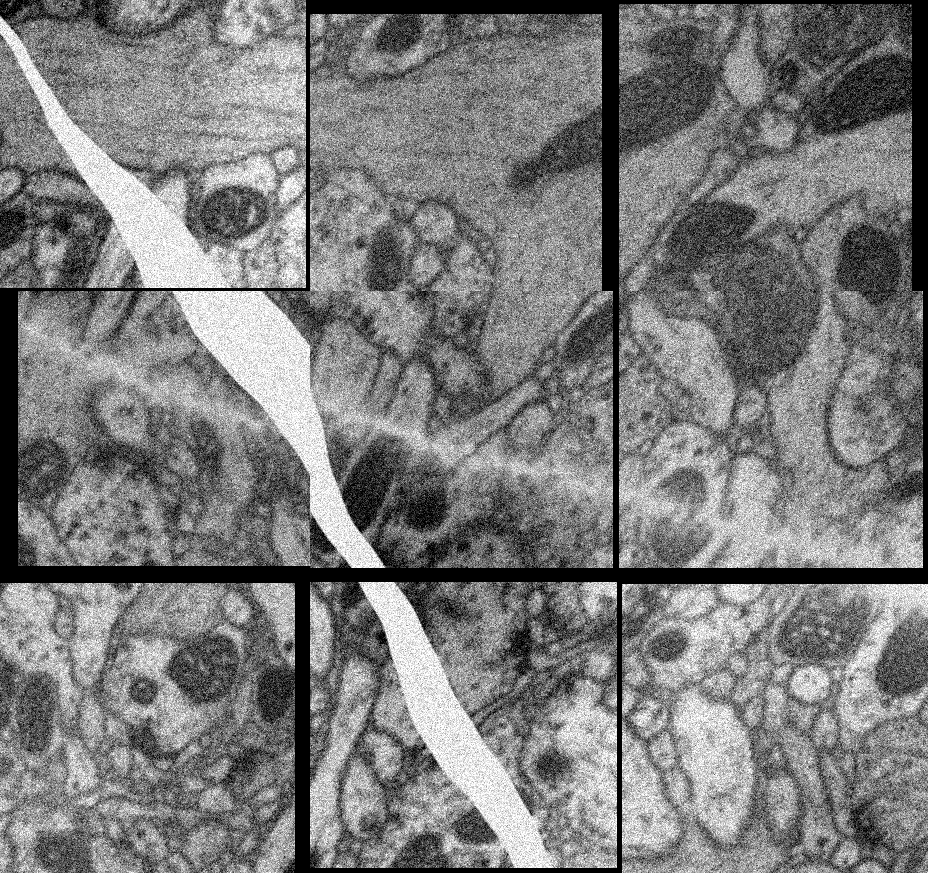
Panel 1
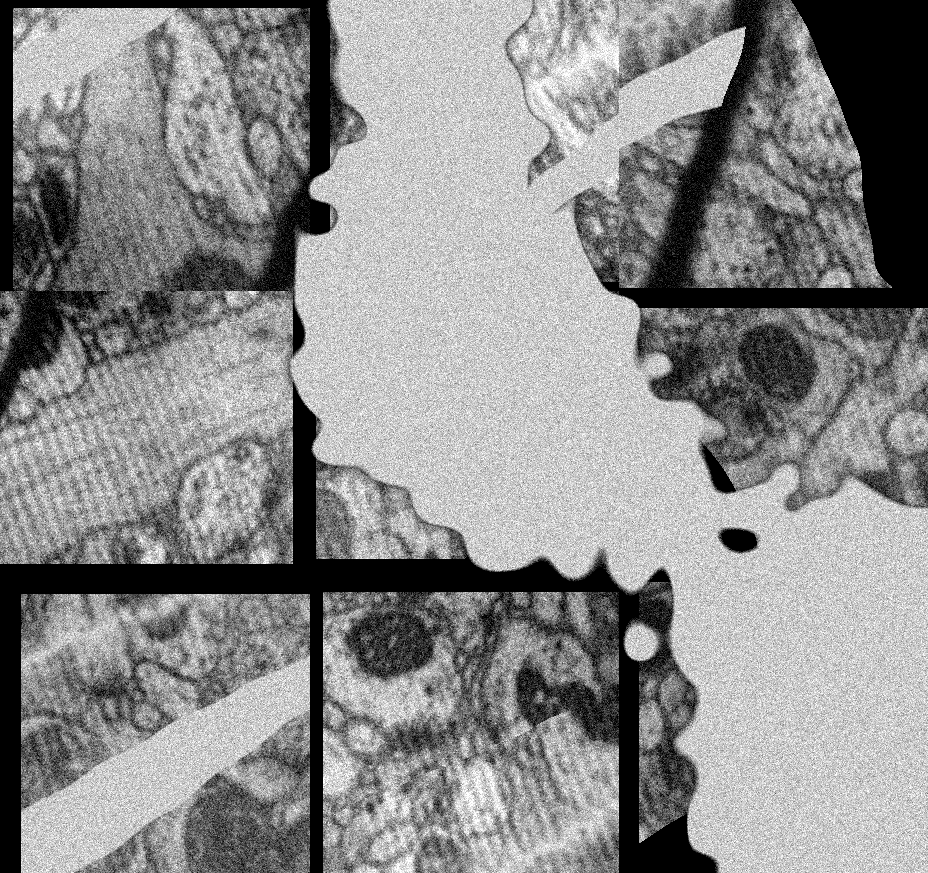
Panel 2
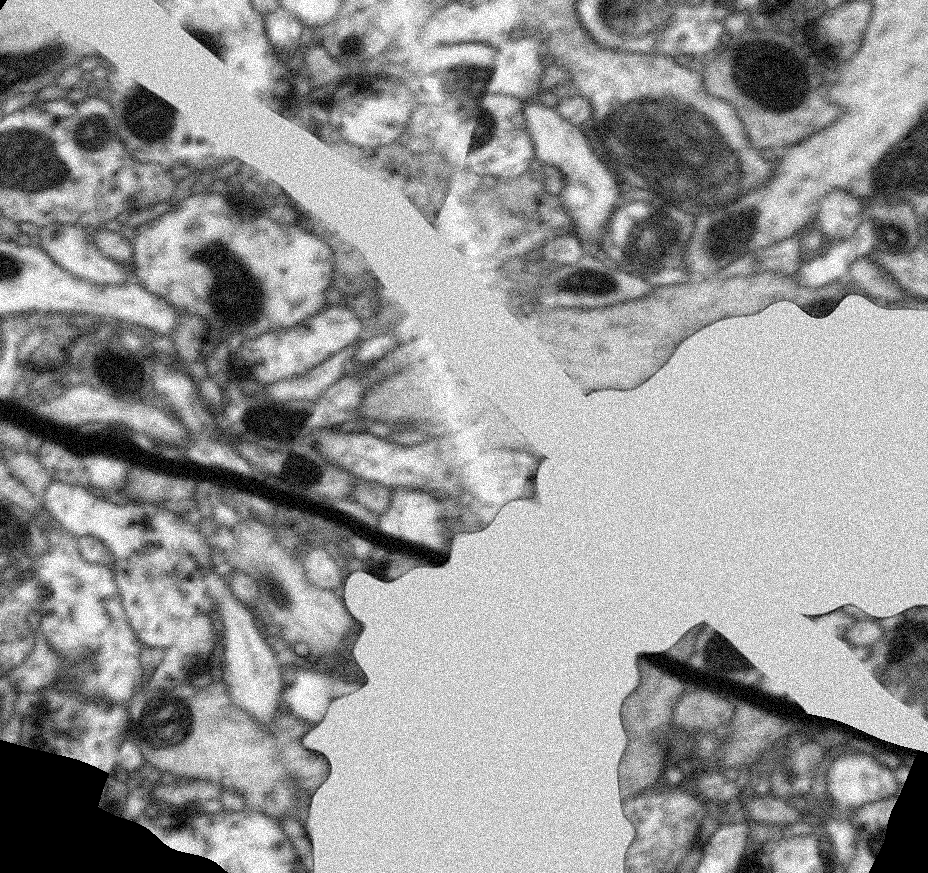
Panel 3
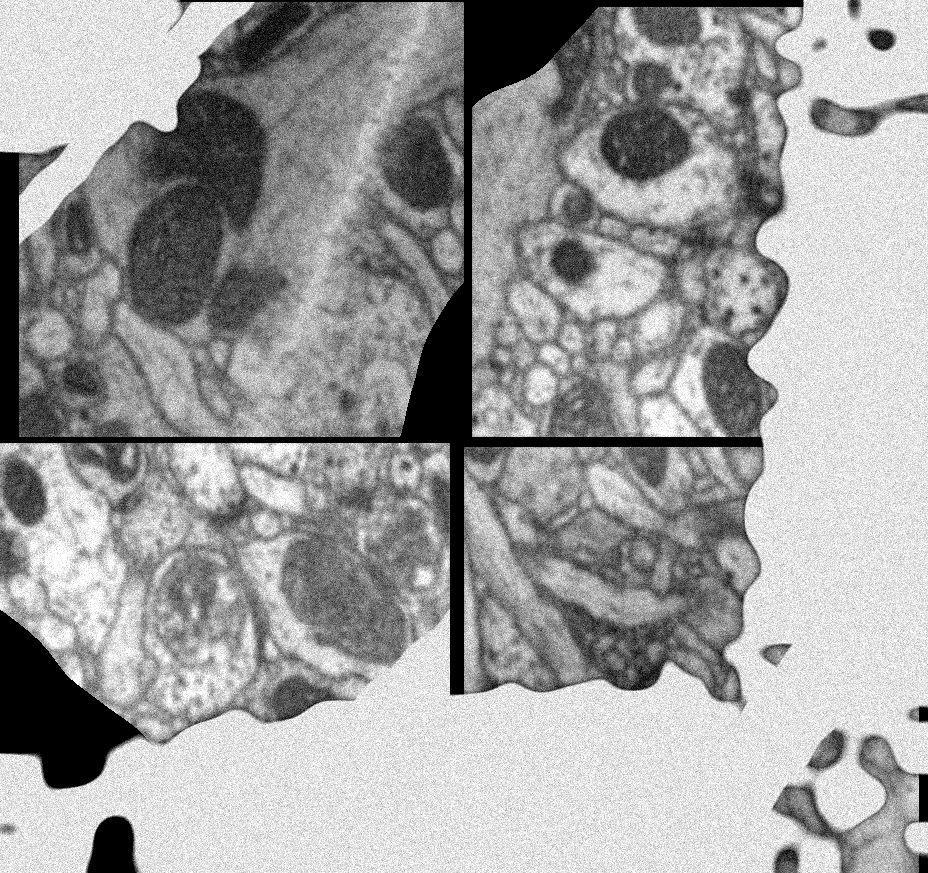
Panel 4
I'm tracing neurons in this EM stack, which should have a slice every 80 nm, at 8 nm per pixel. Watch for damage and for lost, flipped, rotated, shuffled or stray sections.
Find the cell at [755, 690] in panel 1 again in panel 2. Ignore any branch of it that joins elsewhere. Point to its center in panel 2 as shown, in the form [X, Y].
[327, 833]

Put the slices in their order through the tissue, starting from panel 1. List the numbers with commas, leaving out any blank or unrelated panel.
1, 3, 2, 4

